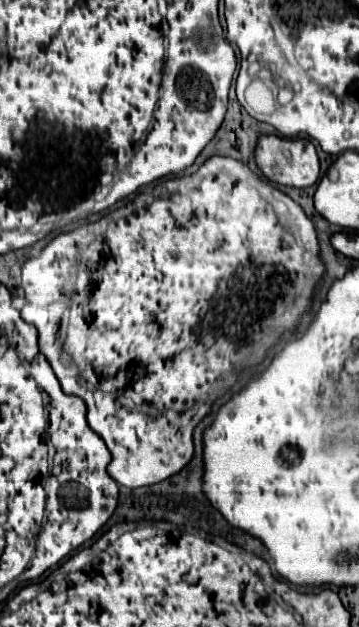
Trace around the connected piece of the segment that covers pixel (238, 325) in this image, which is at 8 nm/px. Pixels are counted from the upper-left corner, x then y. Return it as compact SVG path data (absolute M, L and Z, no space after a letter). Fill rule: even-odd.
M209 157L199 167L197 173L181 177L181 179L163 181L151 193L139 193L133 201L127 201L123 207L103 215L99 221L85 223L85 225L81 225L81 227L77 227L69 233L57 235L37 257L29 257L21 265L21 287L25 289L25 299L27 299L25 307L21 309L21 317L27 323L33 323L37 327L41 353L47 357L53 371L57 373L63 391L71 393L71 395L79 395L85 401L87 423L105 441L107 449L111 451L113 459L111 459L107 471L119 485L135 489L135 487L143 487L143 485L161 483L161 481L169 479L171 475L179 473L193 459L193 451L195 451L193 429L199 425L199 421L203 417L207 417L211 413L215 399L219 399L221 395L225 395L233 387L241 369L263 363L265 357L267 357L267 351L273 345L277 345L287 331L297 333L299 331L299 319L303 317L303 311L307 313L309 307L311 307L311 299L317 291L317 285L321 283L321 279L325 275L325 263L319 257L319 241L317 241L313 231L307 233L309 239L307 239L307 249L305 249L303 241L297 239L297 235L293 235L291 229L279 221L275 209L271 209L271 205L267 205L267 201L263 201L263 197L259 197L259 187L257 187L255 181L257 181L257 175L247 165L243 165L241 161L237 161L233 157ZM275 233L279 233L279 237L283 237L283 233L287 233L287 241L283 241L283 239L277 241ZM71 273L79 273L77 279L75 279L73 293L71 293L73 305L69 305L69 297L65 293L65 285L71 279ZM223 285L227 287L227 303L217 303L219 301L217 287L223 289ZM69 307L71 307L71 313L69 313L67 337L61 343L57 339L59 321ZM205 309L215 309L215 317L211 317L211 311L209 311L209 317L205 317L203 315ZM127 389L131 389L131 393L135 393L135 395L141 395L141 397L135 397L135 401L145 399L143 403L151 405L151 409L157 411L157 417L149 417L147 413L141 413L139 407L135 407L135 405L129 407L129 405L121 403L119 397L125 395Z

